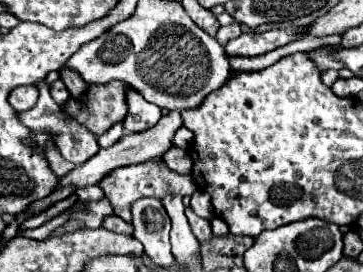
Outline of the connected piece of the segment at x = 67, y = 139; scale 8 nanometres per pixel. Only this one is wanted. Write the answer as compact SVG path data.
M39 80L37 88L39 88L39 100L37 100L37 104L31 110L27 110L27 112L17 112L17 118L23 122L23 126L27 126L31 130L47 130L47 132L51 132L53 140L55 140L55 146L63 154L65 160L69 160L73 164L87 162L99 150L99 144L97 144L95 136L91 132L87 132L85 128L81 128L77 122L73 122L71 118L67 118L61 112L59 104L53 100L53 96L49 92L47 80Z

